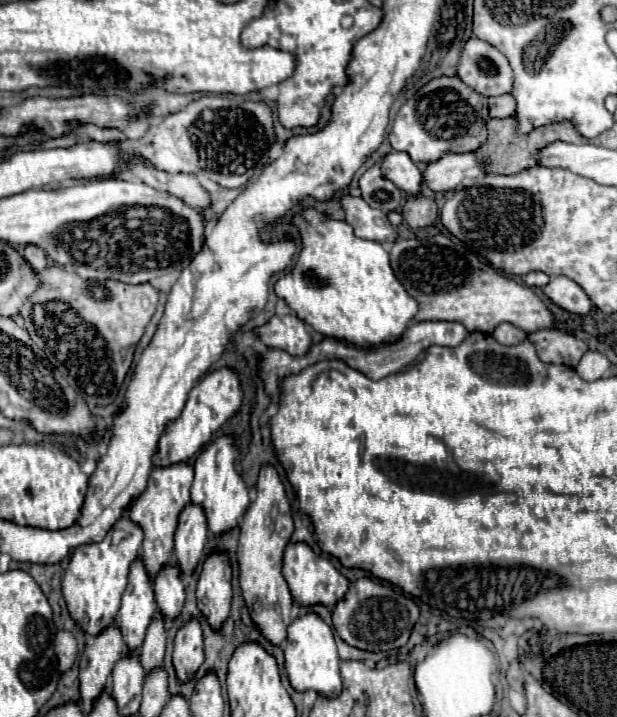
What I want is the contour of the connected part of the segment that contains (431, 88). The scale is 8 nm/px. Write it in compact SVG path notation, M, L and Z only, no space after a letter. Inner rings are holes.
M440 76L424 84L398 110L388 140L394 150L410 154L412 162L430 164L446 152L472 152L486 140L486 120L482 118L486 98L464 86L458 76Z

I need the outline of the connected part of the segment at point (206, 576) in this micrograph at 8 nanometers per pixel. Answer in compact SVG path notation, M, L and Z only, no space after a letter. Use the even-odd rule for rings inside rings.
M224 554L206 558L196 588L196 604L212 630L220 630L230 616L232 570Z

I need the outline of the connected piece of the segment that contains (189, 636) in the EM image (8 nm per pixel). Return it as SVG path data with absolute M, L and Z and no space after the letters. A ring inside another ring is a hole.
M190 620L178 630L174 640L174 670L178 682L188 682L190 678L194 678L202 662L204 662L202 628L198 620Z

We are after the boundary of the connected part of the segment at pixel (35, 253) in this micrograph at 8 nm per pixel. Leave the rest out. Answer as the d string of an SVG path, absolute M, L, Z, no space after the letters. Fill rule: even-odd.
M28 244L28 246L24 248L24 258L26 258L26 262L28 262L34 270L42 270L42 268L48 266L46 252L44 252L42 248L34 246L34 244Z

